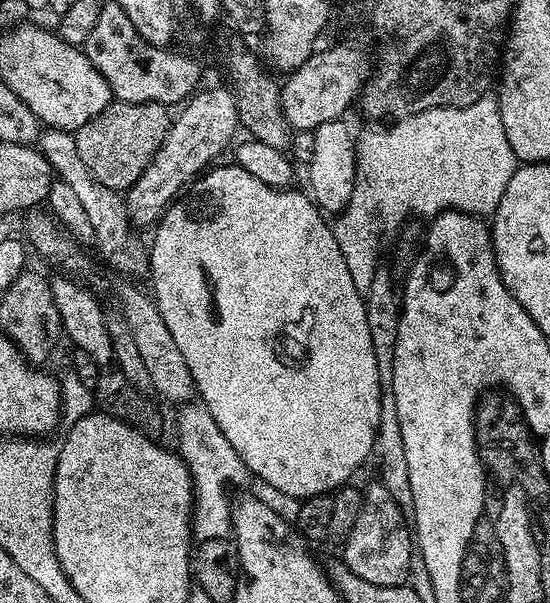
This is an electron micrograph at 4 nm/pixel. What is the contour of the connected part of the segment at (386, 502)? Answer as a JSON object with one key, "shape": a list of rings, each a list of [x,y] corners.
{"shape":[[[373,482],[369,488],[365,487],[363,489],[363,493],[364,505],[358,514],[358,522],[354,522],[354,530],[350,530],[350,534],[342,541],[342,548],[344,548],[343,562],[354,574],[358,574],[358,578],[366,578],[366,582],[374,582],[374,586],[404,584],[410,570],[410,558],[414,554],[414,536],[410,531],[406,513],[400,509],[398,502],[394,502],[390,490],[386,490],[384,484]]]}

